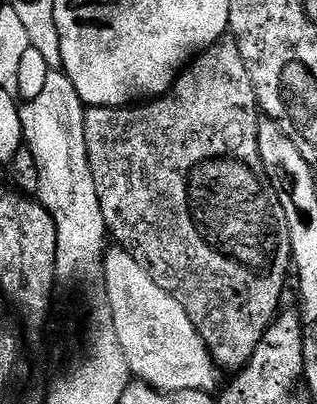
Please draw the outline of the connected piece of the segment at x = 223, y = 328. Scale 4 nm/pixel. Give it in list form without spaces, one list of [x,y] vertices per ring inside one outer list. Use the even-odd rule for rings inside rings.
[[[219,41],[213,47],[207,47],[179,74],[174,86],[165,95],[143,102],[141,105],[128,107],[86,107],[84,117],[84,136],[87,141],[87,153],[92,169],[92,181],[96,181],[96,193],[100,197],[100,209],[104,213],[104,221],[109,238],[117,246],[129,251],[131,257],[152,277],[152,281],[161,289],[162,294],[176,297],[188,313],[192,325],[196,325],[196,333],[204,341],[208,353],[223,372],[237,373],[245,367],[247,361],[256,353],[256,345],[260,345],[260,337],[270,328],[279,314],[282,303],[282,290],[286,287],[286,270],[292,267],[290,254],[290,234],[284,209],[274,192],[274,186],[264,173],[264,165],[258,152],[258,125],[260,122],[256,112],[258,92],[254,82],[248,77],[248,69],[240,57],[240,49],[233,41]]]

